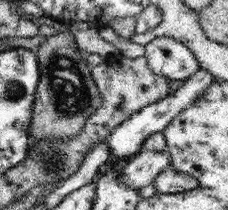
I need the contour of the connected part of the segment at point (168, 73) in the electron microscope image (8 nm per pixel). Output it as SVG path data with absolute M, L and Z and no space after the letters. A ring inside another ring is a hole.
M155 38L145 45L149 68L167 80L180 83L195 74L200 64L194 54L175 38Z

